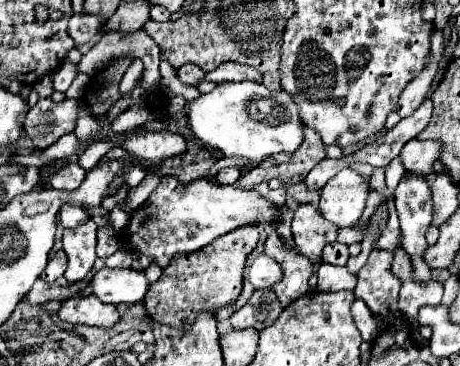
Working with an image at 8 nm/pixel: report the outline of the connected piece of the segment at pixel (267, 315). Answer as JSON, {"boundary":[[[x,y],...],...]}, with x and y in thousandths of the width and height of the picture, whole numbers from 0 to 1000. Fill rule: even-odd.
{"boundary":[[[587,787],[557,792],[543,825],[500,869],[500,885],[513,902],[530,902],[530,896],[570,902],[574,891],[591,885],[609,852],[613,852],[613,836],[609,825],[600,825],[600,803],[591,803]]]}

